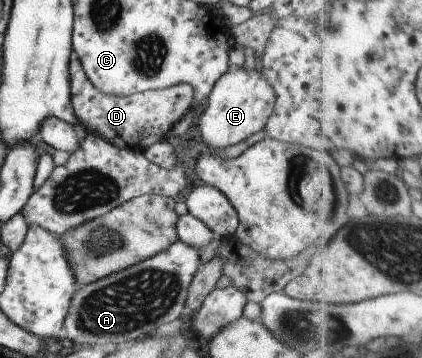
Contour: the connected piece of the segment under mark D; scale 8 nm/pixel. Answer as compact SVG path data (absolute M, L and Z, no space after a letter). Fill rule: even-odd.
M73 51L69 64L71 103L85 130L92 129L118 148L143 153L155 142L165 139L170 128L189 110L194 90L188 83L167 89L144 91L133 95L107 95L92 86L84 74L78 55Z

